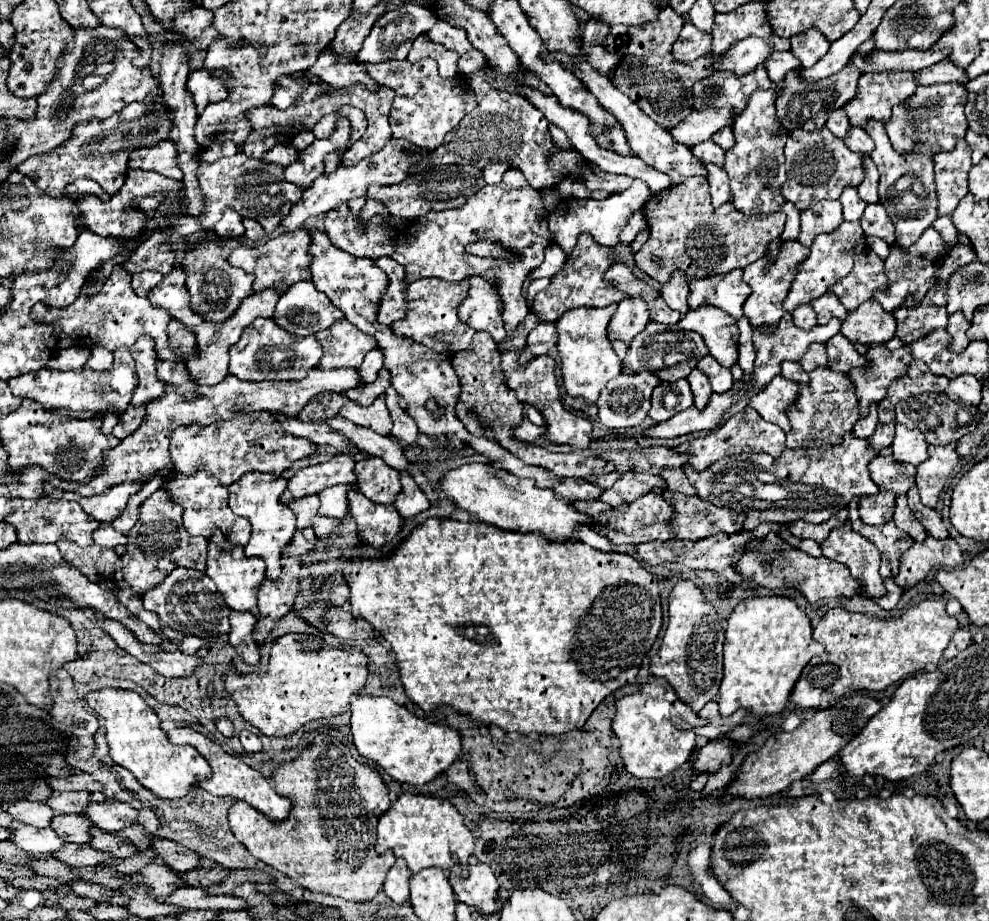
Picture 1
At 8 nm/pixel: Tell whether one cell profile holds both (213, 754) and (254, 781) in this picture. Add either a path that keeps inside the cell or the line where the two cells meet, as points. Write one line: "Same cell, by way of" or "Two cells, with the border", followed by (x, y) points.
Same cell, by way of (233, 771)

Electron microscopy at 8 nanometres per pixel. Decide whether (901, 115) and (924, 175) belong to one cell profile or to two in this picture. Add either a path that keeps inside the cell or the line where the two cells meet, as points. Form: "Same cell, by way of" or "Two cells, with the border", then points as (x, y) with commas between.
Two cells, with the border (884, 125), (884, 128), (888, 133), (890, 142), (893, 144), (893, 147), (897, 149), (898, 152), (922, 153), (928, 154), (928, 156), (933, 157)

